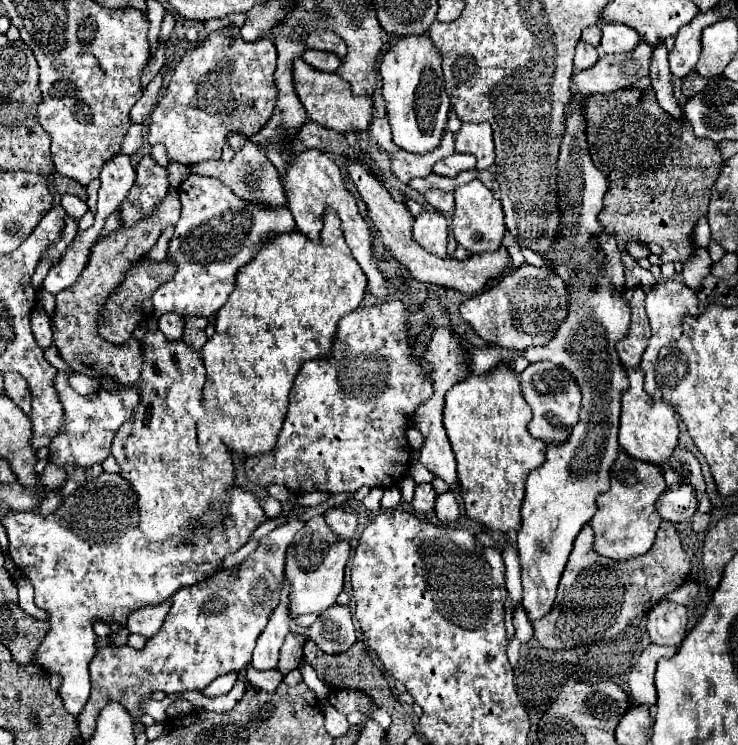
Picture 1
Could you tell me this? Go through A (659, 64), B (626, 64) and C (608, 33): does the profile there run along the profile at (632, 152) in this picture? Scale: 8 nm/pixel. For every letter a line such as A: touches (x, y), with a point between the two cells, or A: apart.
A: touches (662, 107)
B: touches (607, 93)
C: apart

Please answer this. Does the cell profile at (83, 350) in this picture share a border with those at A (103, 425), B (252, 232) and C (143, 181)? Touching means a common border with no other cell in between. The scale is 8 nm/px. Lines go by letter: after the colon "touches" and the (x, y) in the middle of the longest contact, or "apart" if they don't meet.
A: touches (119, 381)
B: touches (181, 206)
C: touches (150, 213)

